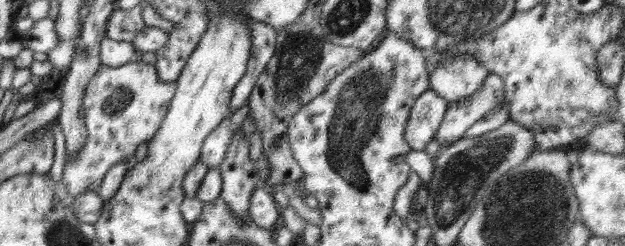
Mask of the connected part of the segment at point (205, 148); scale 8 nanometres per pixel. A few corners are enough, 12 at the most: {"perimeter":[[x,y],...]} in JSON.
{"perimeter":[[249,103],[222,120],[206,137],[200,161],[218,168]]}

